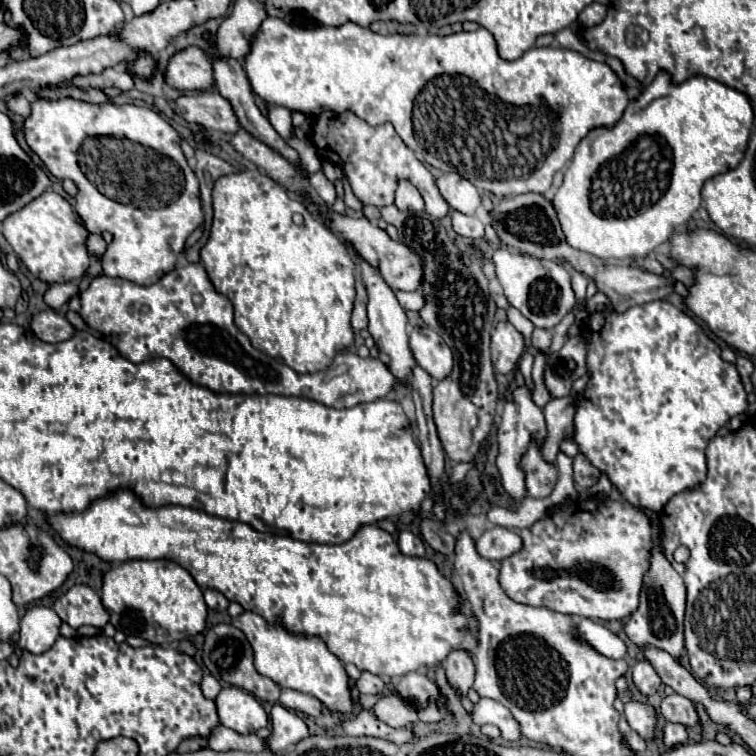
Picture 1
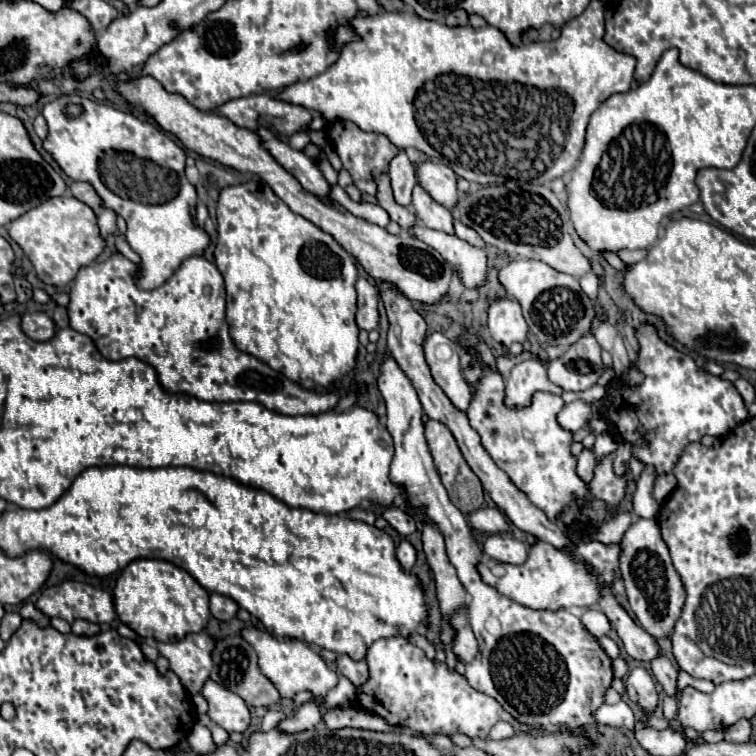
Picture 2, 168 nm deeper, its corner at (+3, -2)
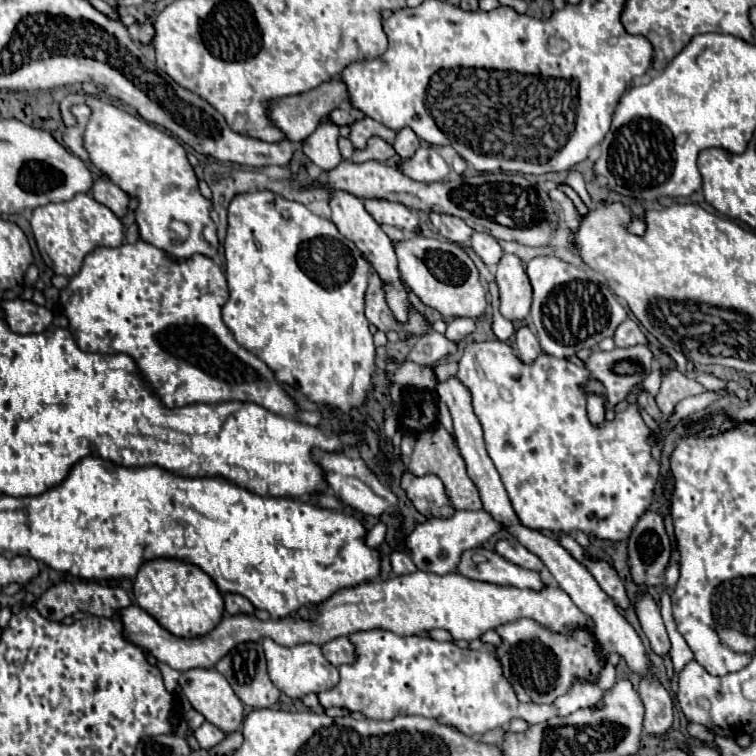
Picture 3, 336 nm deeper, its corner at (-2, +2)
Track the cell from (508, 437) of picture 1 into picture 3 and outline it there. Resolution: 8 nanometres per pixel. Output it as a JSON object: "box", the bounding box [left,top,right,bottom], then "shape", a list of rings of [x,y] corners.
{"box":[515,325,541,363],"shape":[[[523,325],[515,331],[515,337],[517,337],[517,355],[521,355],[521,359],[525,359],[525,363],[531,363],[541,353],[541,347],[539,347],[539,341],[537,341],[533,329]]]}

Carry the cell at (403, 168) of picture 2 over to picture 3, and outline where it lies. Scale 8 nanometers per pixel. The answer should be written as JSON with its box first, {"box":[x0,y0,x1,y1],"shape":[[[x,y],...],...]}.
{"box":[393,127,421,159],"shape":[[[403,127],[403,129],[397,131],[397,137],[395,137],[393,147],[395,147],[395,151],[397,151],[399,157],[409,159],[409,155],[413,155],[413,151],[417,151],[419,145],[421,145],[421,141],[419,141],[419,137],[415,135],[413,129]]]}

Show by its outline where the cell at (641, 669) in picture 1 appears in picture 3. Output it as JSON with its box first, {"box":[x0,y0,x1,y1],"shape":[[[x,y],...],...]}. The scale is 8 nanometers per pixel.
{"box":[637,677,673,737],"shape":[[[643,677],[637,691],[645,705],[645,735],[659,737],[667,733],[673,725],[673,701],[665,687],[657,679]]]}

